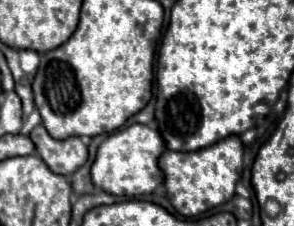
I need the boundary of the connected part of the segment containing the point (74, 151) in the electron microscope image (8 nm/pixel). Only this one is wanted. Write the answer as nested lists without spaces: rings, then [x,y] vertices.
[[[38,125],[30,133],[30,139],[36,143],[36,151],[44,163],[58,175],[70,177],[88,159],[88,145],[84,145],[80,137],[58,141],[48,135],[44,125]]]

